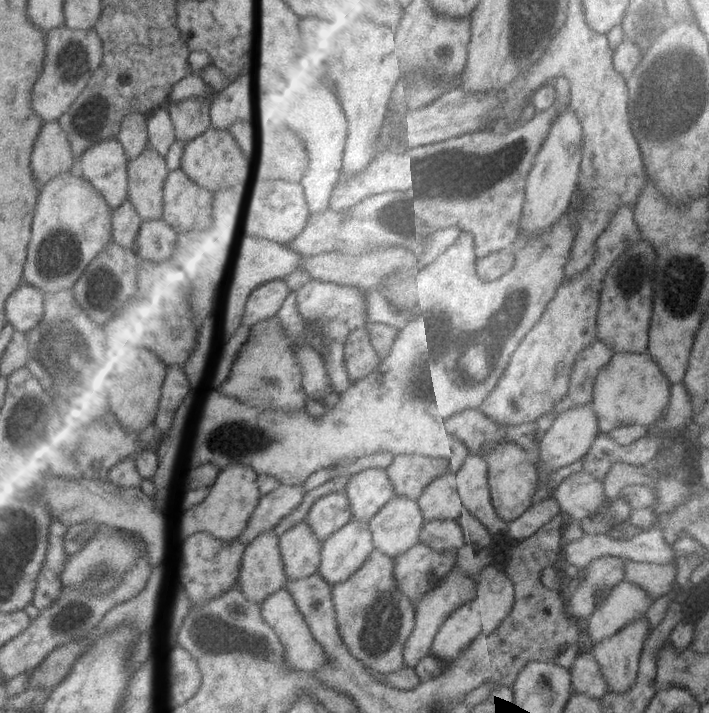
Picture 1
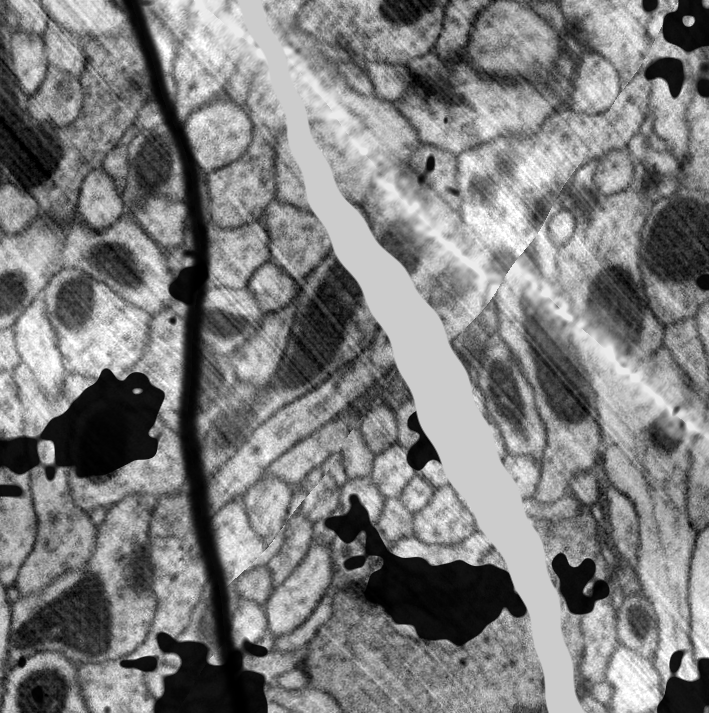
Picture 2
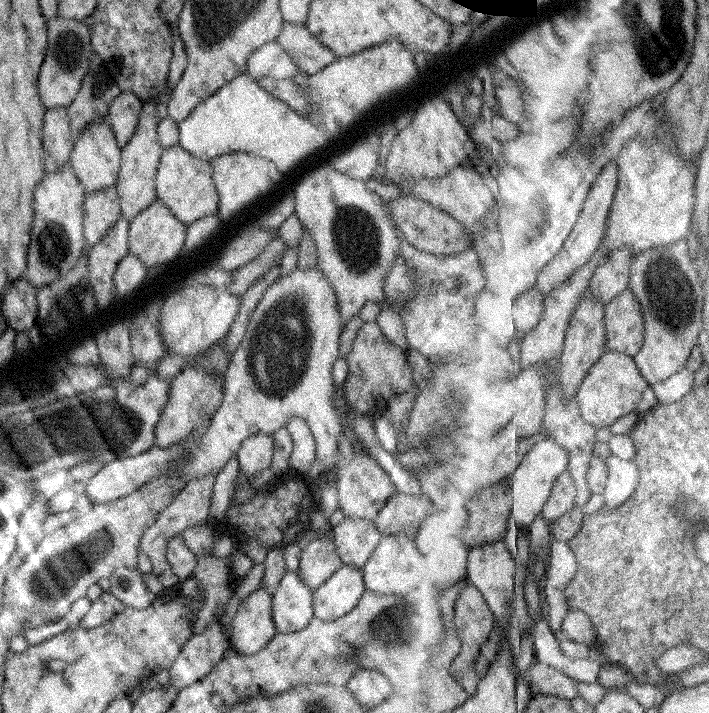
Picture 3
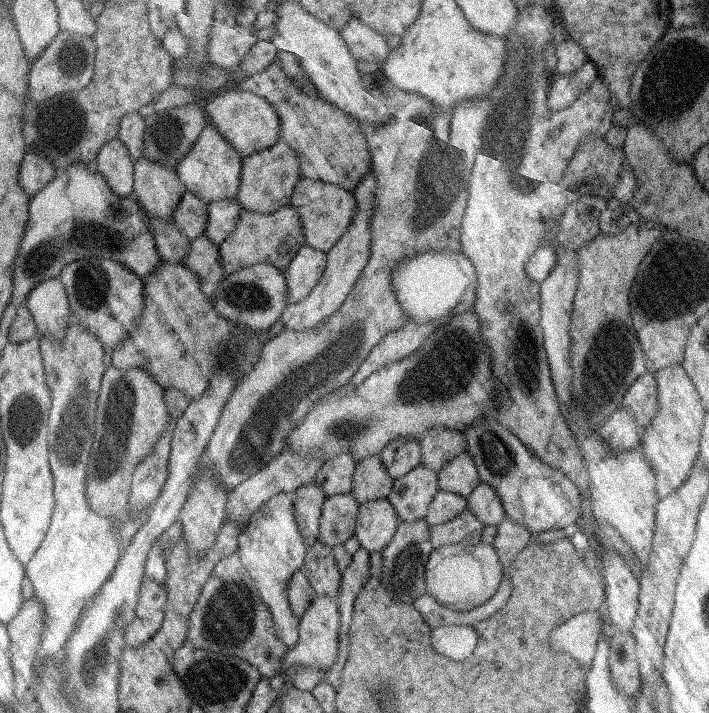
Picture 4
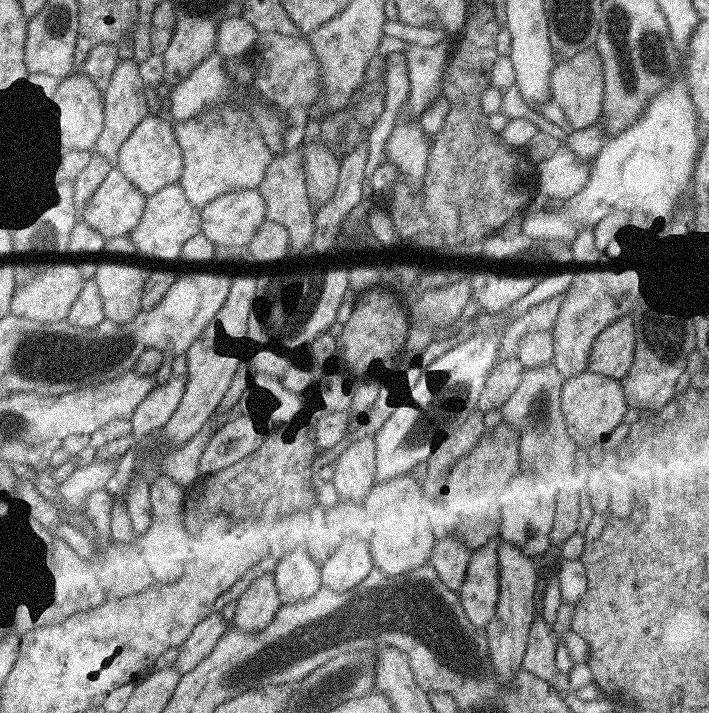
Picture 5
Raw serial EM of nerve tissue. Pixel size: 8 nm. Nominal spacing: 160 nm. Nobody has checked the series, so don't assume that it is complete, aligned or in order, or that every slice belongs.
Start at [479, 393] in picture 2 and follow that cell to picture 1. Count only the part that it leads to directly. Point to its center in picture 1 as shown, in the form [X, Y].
[411, 474]

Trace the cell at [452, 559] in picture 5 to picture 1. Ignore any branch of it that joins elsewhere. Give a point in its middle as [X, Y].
[444, 537]

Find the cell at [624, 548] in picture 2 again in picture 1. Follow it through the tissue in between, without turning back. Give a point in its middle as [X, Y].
[619, 657]

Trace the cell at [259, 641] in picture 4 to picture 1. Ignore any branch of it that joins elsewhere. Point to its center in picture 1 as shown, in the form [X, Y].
[246, 688]

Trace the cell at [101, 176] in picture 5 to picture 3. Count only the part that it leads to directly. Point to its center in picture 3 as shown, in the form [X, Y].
[102, 260]

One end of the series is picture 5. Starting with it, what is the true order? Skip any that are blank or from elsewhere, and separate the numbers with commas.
5, 3, 1, 4, 2

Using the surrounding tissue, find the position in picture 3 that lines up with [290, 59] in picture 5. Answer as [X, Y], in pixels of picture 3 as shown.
[313, 93]

